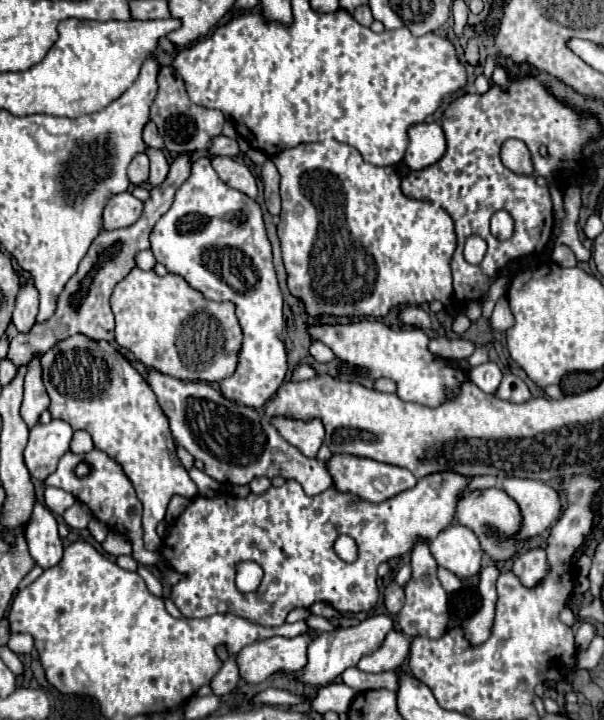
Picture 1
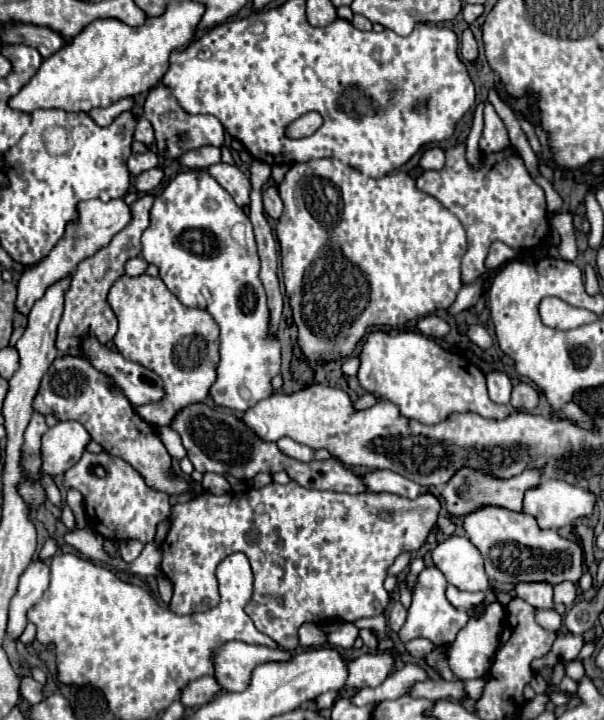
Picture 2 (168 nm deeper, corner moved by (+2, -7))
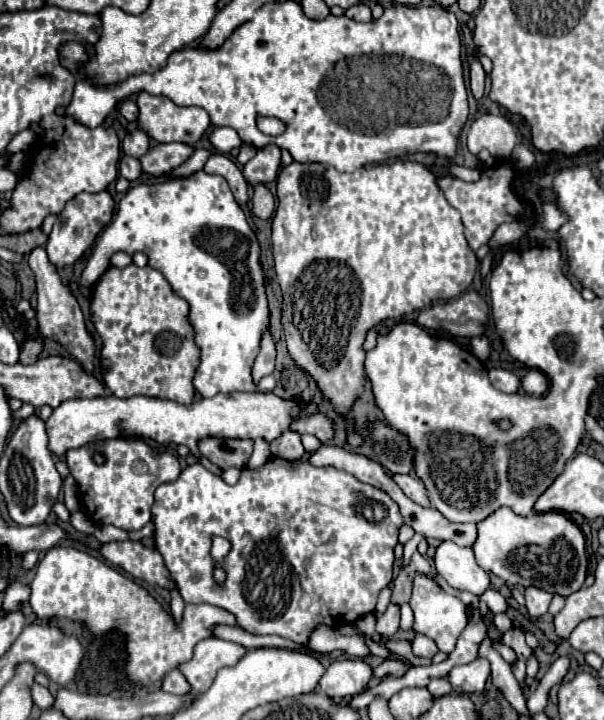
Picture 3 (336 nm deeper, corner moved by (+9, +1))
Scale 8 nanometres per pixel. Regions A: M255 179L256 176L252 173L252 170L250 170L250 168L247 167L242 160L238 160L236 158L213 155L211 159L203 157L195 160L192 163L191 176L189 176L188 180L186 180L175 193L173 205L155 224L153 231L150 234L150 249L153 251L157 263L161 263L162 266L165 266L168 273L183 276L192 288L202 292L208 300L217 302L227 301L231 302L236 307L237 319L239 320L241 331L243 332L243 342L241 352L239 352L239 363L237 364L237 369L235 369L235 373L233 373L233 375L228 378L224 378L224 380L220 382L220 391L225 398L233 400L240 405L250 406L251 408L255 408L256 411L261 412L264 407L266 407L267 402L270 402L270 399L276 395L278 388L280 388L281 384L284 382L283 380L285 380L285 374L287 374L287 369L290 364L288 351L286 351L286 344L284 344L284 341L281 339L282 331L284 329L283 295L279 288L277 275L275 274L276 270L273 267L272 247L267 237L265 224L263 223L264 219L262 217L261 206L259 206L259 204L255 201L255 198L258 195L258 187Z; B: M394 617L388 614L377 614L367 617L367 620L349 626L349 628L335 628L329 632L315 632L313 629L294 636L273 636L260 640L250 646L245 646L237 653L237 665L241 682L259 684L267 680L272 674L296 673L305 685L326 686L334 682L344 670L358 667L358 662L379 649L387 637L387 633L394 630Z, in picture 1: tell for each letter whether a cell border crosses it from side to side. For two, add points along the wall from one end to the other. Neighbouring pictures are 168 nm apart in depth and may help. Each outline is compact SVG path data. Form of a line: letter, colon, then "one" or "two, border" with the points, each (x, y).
A: two, border (210, 159), (209, 161), (214, 171), (221, 179), (230, 187), (238, 189), (254, 199)
B: two, border (315, 632), (307, 646), (306, 664), (301, 671), (296, 673)

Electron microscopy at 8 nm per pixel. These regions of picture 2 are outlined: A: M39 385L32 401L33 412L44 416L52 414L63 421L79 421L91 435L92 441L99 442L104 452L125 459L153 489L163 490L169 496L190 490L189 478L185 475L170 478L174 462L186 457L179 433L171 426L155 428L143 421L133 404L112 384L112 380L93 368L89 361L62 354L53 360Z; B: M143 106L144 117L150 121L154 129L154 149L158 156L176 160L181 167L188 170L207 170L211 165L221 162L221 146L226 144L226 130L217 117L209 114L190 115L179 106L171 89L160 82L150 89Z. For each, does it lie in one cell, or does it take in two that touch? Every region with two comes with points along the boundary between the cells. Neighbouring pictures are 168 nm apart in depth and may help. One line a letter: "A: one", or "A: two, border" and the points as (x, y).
A: two, border (156, 428), (158, 438), (174, 461)
B: two, border (219, 148), (217, 146), (203, 145), (185, 151), (176, 160)

